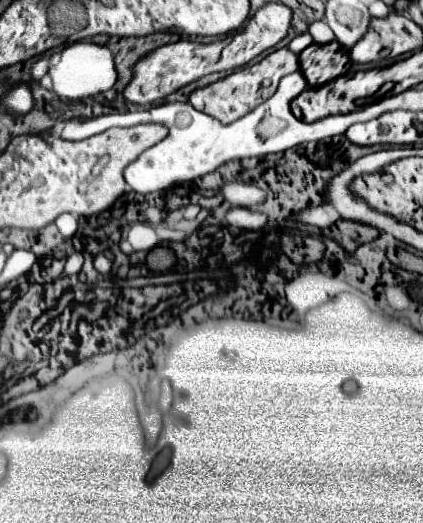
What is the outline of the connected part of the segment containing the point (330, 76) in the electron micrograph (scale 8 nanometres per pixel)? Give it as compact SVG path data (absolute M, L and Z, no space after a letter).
M331 41L327 45L311 43L299 53L299 65L307 83L311 87L319 87L347 73L351 67L349 49L343 49L343 45L337 41Z

